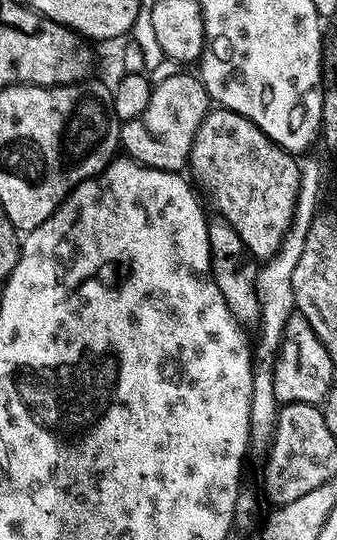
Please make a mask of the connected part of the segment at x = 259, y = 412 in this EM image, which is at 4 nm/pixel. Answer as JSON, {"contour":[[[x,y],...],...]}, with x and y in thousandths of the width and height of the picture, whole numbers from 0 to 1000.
{"contour":[[[887,296],[887,357],[875,376],[875,394],[864,406],[864,422],[816,474],[772,494],[757,524],[757,543],[769,561],[769,633],[754,639],[754,674],[745,693],[745,813],[748,817],[801,817],[834,754],[810,722],[816,665],[828,659],[828,643],[840,631],[846,596],[878,583],[881,572],[869,552],[869,493],[893,480],[893,463],[905,463],[905,433],[917,430],[917,411],[950,387],[947,378],[947,304],[935,296]]]}

